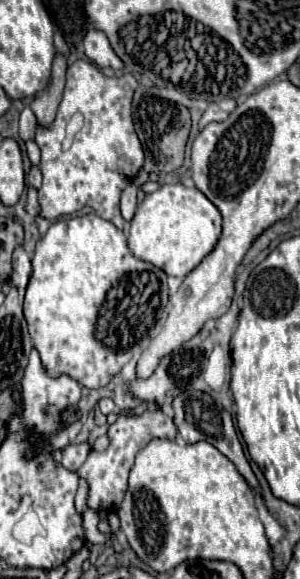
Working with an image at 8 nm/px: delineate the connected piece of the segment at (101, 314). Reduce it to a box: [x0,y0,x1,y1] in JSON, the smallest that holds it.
[24,214,168,386]

